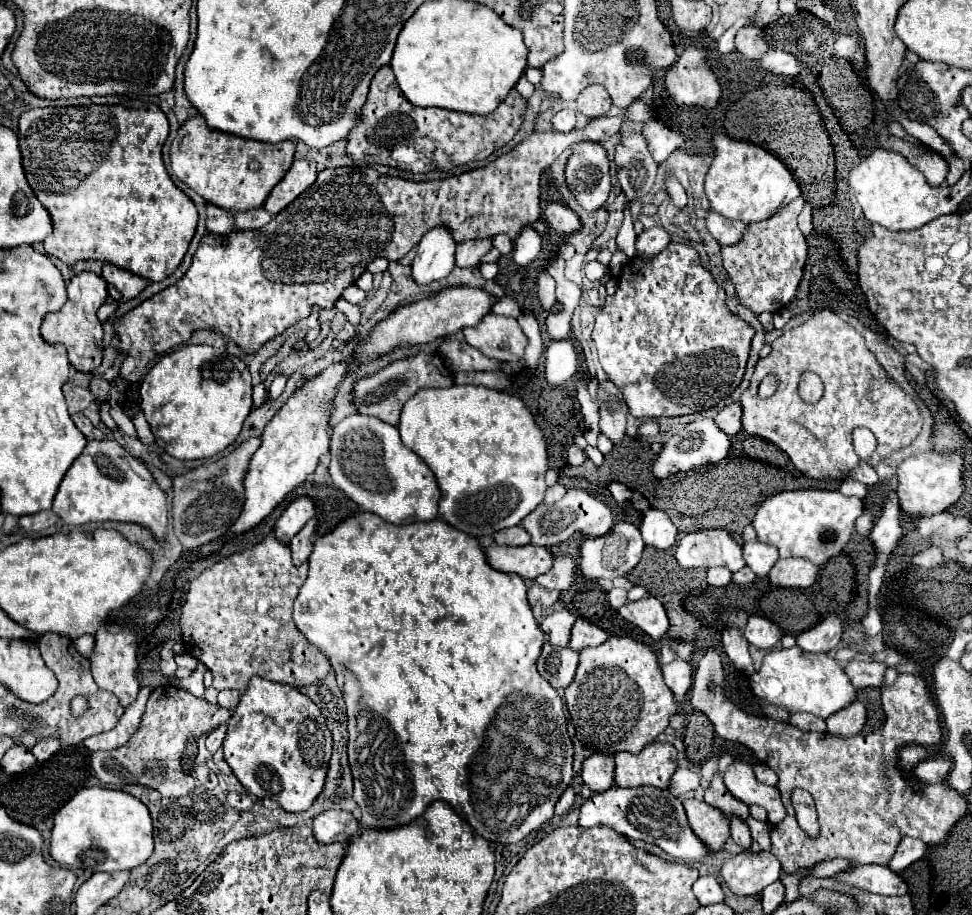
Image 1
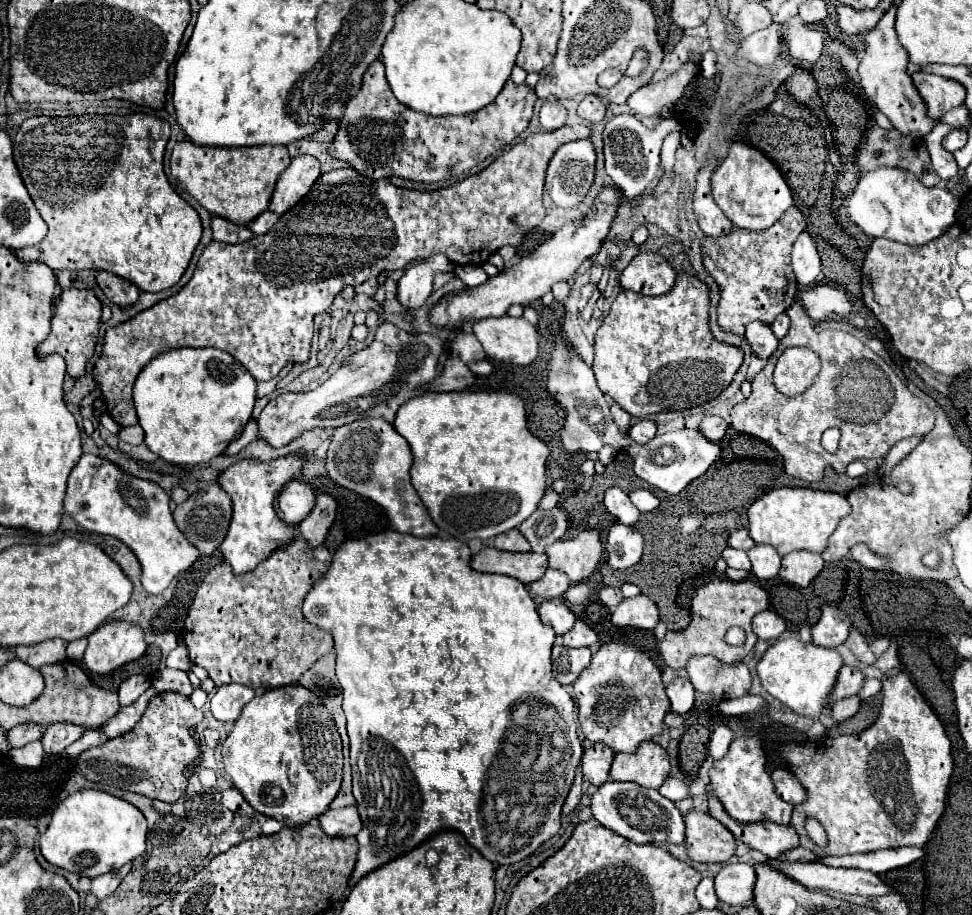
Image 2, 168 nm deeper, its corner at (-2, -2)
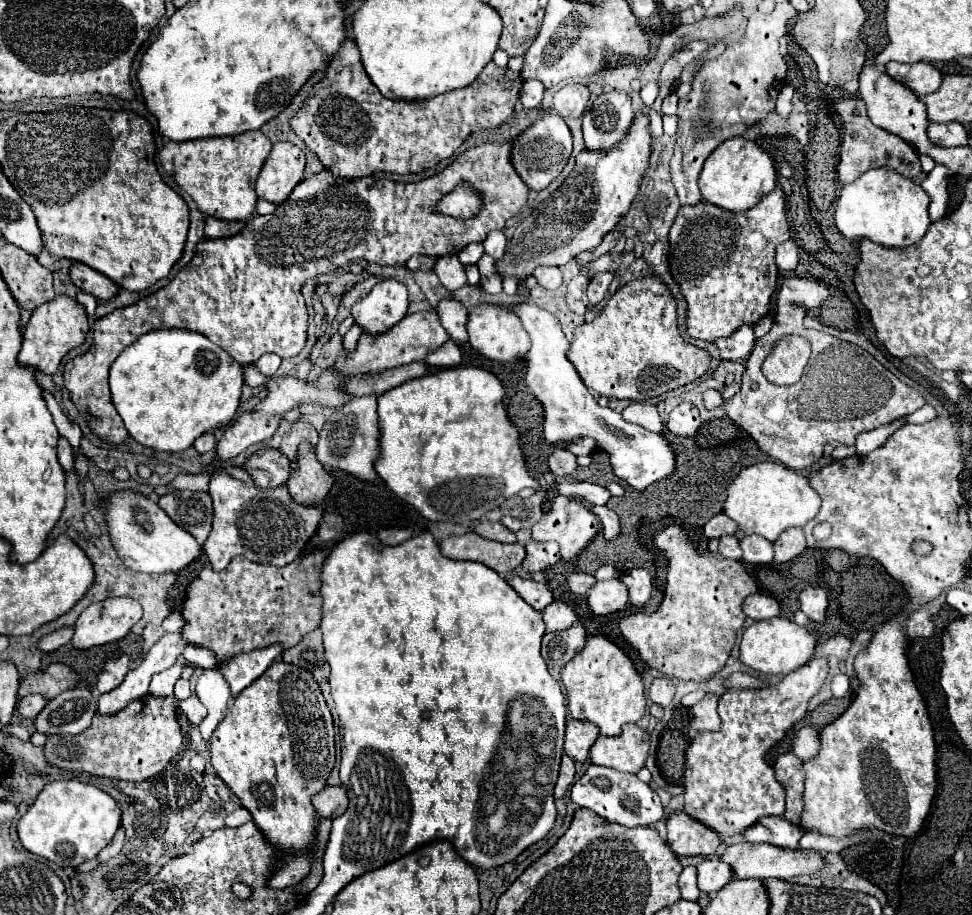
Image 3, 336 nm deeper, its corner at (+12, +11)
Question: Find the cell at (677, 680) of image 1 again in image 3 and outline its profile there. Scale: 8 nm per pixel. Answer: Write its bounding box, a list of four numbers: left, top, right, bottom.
[648,676,674,706]

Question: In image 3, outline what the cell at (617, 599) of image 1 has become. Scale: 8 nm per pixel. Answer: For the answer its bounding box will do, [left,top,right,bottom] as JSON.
[568,572,596,596]

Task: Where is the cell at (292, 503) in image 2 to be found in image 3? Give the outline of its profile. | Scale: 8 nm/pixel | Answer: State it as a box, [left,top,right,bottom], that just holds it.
[242,448,290,490]

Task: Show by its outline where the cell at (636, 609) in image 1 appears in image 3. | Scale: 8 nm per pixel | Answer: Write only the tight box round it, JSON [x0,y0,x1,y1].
[588,580,628,616]

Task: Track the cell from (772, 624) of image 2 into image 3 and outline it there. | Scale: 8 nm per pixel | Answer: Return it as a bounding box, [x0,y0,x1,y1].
[742,592,780,620]

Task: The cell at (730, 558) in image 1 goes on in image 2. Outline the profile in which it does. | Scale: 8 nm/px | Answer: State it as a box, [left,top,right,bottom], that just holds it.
[722,547,750,571]

